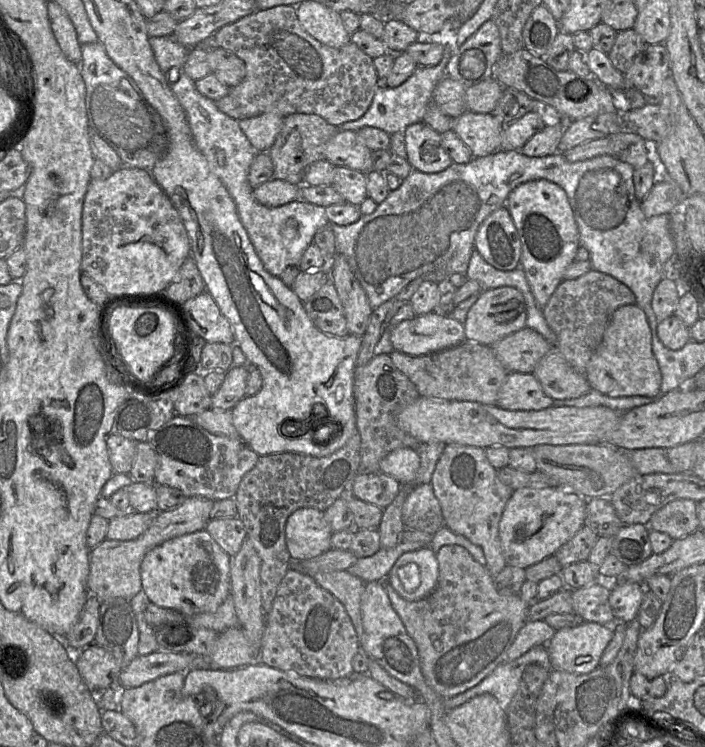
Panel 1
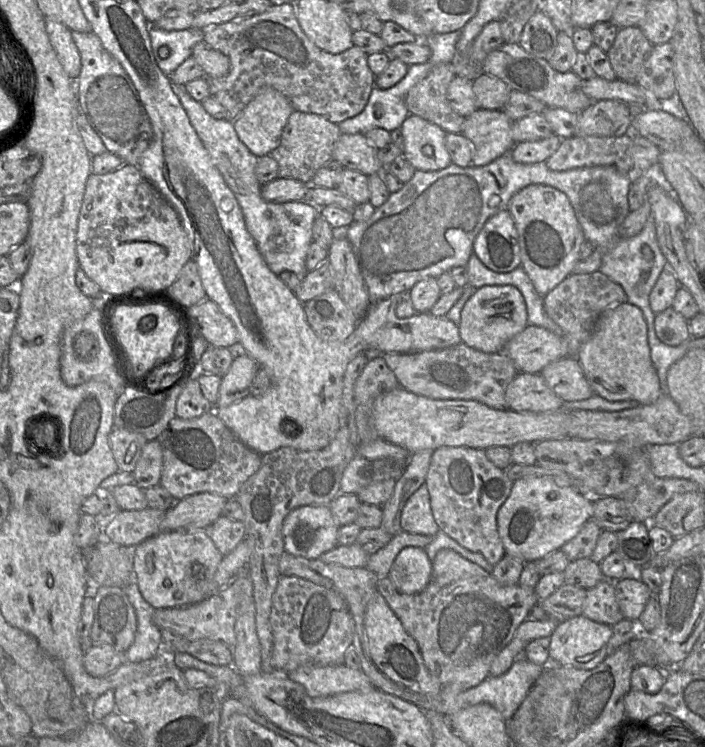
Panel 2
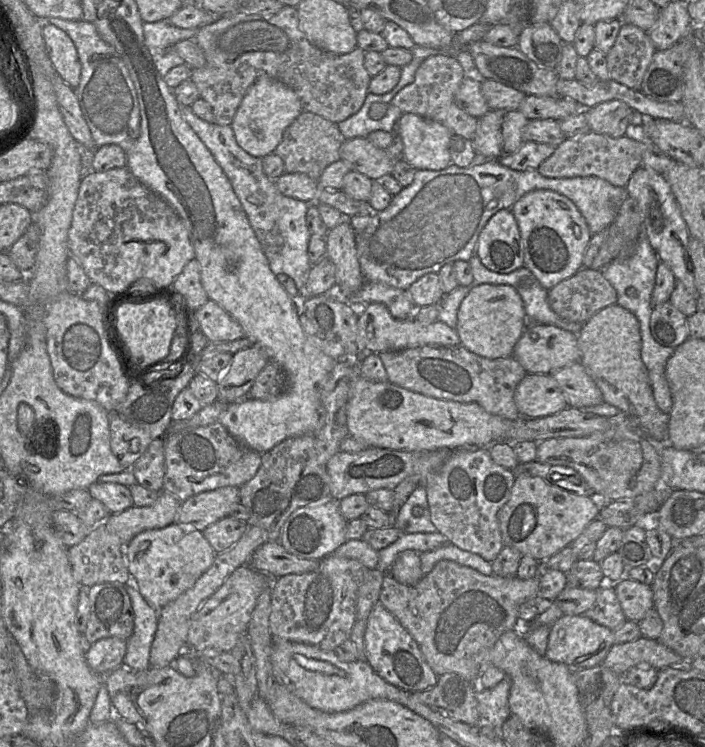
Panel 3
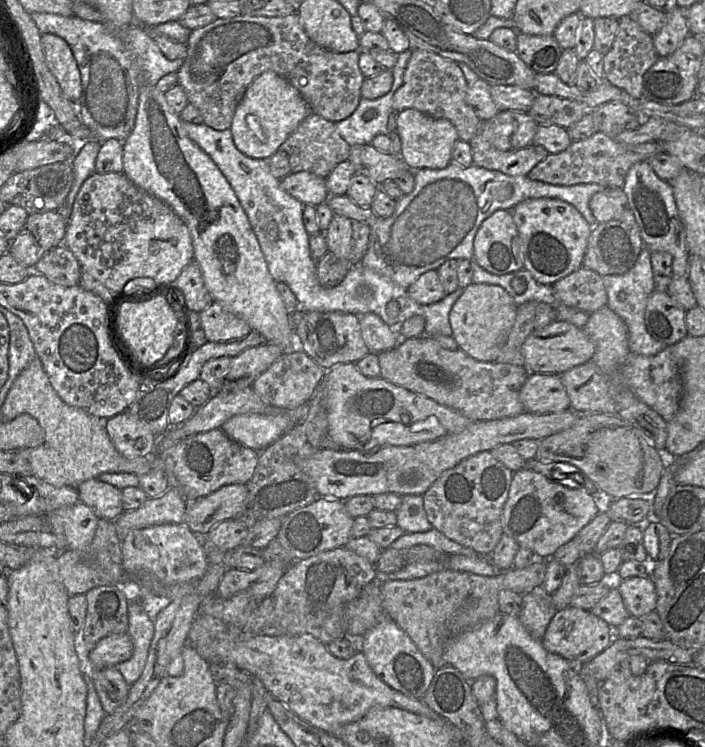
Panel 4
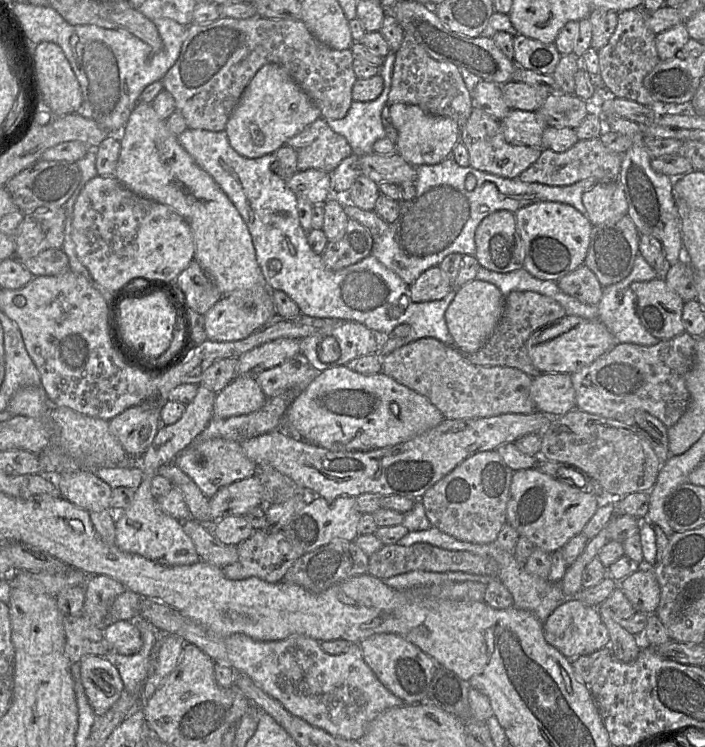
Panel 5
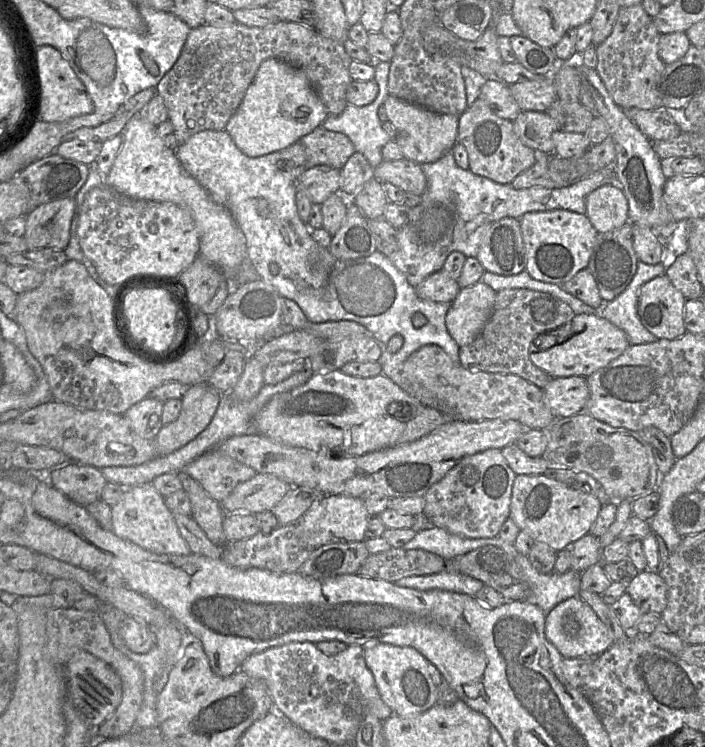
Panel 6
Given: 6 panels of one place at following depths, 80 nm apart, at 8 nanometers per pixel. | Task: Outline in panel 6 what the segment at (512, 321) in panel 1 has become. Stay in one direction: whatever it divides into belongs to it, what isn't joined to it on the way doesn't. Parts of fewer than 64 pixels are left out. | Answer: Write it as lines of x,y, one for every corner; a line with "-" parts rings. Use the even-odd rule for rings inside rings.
482,281
460,288
446,313
446,327
462,347
470,344
492,314
496,291

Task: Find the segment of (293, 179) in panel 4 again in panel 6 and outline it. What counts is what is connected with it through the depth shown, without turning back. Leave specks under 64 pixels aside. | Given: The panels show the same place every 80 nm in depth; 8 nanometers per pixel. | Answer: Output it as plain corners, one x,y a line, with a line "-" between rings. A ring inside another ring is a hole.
317,165
308,167
296,179
297,187
307,193
314,204
322,204
334,193
340,193
340,169

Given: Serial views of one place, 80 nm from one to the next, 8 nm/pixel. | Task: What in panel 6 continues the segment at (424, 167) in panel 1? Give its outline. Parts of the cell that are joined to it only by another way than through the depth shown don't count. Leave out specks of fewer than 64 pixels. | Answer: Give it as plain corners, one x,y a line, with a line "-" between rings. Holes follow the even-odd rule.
389,94
383,102
389,120
396,129
395,141
404,158
418,164
432,163
458,142
459,116
437,113

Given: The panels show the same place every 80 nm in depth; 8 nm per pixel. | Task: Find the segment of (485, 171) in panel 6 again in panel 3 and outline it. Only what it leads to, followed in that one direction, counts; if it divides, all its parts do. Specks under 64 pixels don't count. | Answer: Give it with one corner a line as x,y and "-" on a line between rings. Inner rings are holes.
525,141
515,153
501,157
498,161
516,171
537,170
555,149
556,147
550,144

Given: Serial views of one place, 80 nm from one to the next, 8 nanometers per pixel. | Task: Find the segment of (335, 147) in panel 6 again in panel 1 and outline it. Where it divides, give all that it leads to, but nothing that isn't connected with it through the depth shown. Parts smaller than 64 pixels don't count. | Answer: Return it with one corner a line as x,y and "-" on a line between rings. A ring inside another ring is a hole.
294,113
284,117
282,128
268,151
274,165
273,178
299,186
305,185
303,179
307,168
324,159
326,144
337,132
336,126
316,114

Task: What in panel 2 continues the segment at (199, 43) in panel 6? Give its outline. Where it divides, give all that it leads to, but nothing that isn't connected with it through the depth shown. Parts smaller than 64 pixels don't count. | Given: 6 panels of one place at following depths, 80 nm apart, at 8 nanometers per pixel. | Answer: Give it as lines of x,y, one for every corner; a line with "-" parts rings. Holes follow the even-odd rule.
274,2
274,5
262,14
210,26
203,31
203,42
230,60
230,70
226,76
205,77
210,96
223,105
226,120
229,121
234,121
258,94
274,89
289,99
295,111
318,114
339,124
363,111
375,86
376,76
368,66
368,55
355,45
340,54
331,54
317,47
301,29
293,2

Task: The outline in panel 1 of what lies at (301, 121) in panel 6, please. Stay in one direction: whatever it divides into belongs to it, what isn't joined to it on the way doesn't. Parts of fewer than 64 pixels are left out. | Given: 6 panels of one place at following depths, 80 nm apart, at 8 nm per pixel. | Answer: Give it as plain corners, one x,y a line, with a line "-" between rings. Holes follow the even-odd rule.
275,113
238,120
239,126
256,152
268,152
280,132
284,117

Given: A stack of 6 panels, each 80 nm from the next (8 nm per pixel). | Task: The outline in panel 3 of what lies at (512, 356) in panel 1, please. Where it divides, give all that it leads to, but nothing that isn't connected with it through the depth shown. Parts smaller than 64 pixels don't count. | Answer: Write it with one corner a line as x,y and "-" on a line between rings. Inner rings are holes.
527,324
513,350
513,357
527,373
551,374
571,363
580,362
580,356
577,335
549,324

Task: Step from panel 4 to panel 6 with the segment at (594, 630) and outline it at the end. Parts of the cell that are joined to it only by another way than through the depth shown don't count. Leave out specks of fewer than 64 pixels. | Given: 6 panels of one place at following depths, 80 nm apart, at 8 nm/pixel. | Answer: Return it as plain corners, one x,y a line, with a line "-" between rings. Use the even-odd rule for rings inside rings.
578,595
560,602
546,614
545,636
563,659
597,657
615,643
607,626

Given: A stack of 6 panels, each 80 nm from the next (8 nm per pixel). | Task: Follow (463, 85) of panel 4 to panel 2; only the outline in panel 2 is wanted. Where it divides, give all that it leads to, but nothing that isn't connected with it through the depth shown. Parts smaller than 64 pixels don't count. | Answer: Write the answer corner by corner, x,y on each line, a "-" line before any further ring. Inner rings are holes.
452,63
434,66
405,96
410,114
438,125
446,133
462,133
465,118
456,113
447,99
450,82
455,78

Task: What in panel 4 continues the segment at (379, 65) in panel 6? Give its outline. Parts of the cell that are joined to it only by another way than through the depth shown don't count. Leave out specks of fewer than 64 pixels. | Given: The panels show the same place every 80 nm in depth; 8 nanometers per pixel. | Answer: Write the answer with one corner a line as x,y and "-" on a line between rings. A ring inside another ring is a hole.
409,49
397,54
397,62
391,69
393,85
387,94
378,99
361,98
355,111
347,118
335,123
338,133
350,146
371,144
375,136
388,135
387,122
393,111
392,98
403,83

